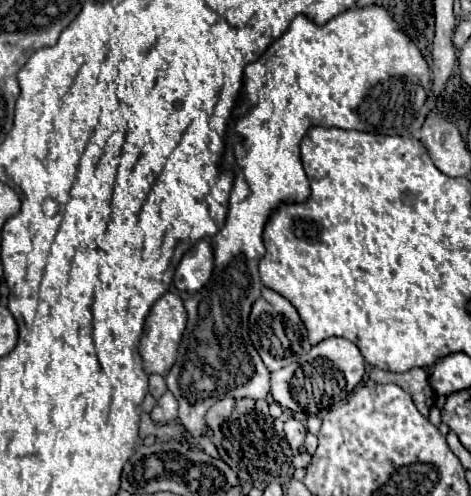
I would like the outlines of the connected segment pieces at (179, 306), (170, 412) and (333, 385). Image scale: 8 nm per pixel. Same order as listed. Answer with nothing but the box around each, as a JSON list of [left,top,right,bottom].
[[139,292,187,376],[151,392,179,424],[271,338,365,416]]

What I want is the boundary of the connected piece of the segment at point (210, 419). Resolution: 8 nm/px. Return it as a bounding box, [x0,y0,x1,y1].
[205,396,235,428]

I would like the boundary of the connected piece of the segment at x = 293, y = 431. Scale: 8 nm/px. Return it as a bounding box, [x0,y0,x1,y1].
[285,418,307,450]

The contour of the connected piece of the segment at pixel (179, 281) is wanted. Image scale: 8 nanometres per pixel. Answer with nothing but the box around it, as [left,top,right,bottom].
[175,240,213,292]

